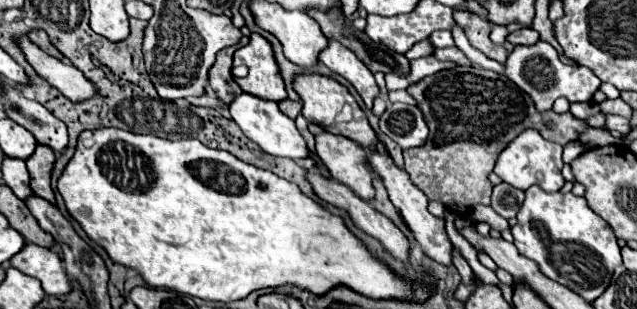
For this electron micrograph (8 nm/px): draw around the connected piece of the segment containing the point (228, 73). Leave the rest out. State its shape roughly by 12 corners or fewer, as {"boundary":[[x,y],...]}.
{"boundary":[[248,43],[236,45],[218,51],[210,67],[210,85],[216,97],[232,103],[242,93],[232,75],[232,55]]}

